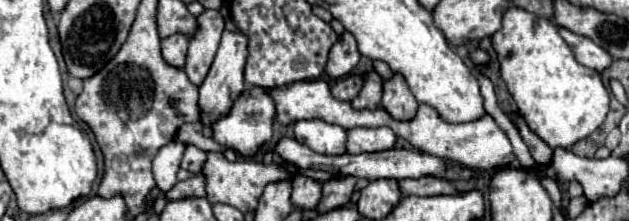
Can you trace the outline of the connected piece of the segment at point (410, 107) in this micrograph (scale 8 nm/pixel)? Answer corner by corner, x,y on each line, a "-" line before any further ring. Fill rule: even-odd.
393,74
383,82
381,106
385,106
385,110
389,110
393,118
413,118
413,114
417,112
417,100
401,74

